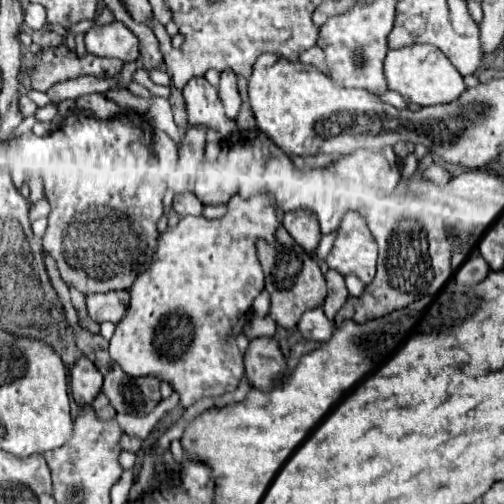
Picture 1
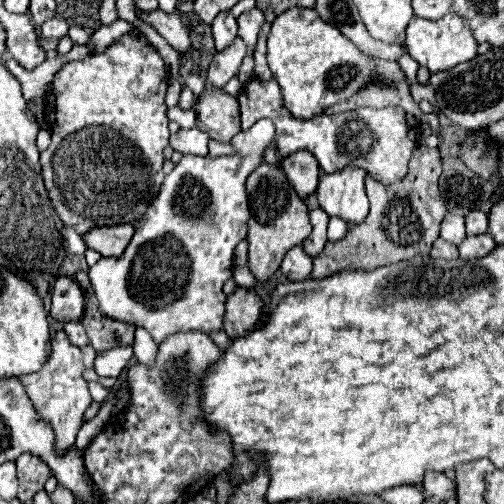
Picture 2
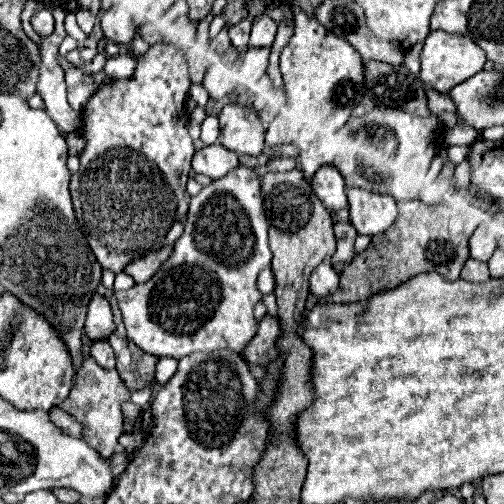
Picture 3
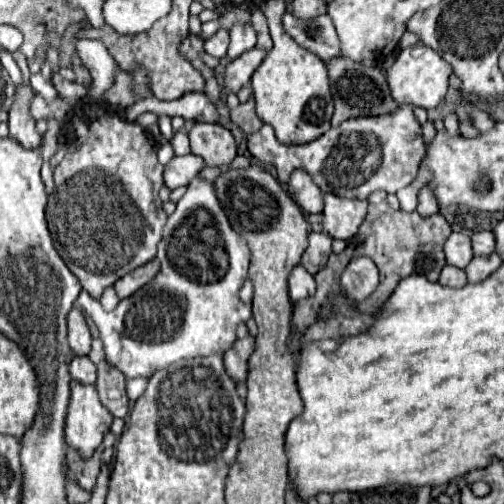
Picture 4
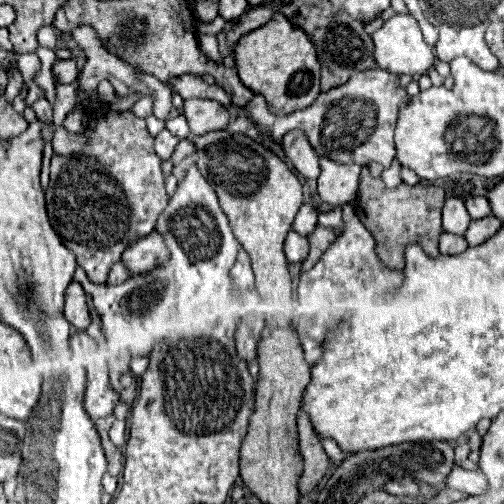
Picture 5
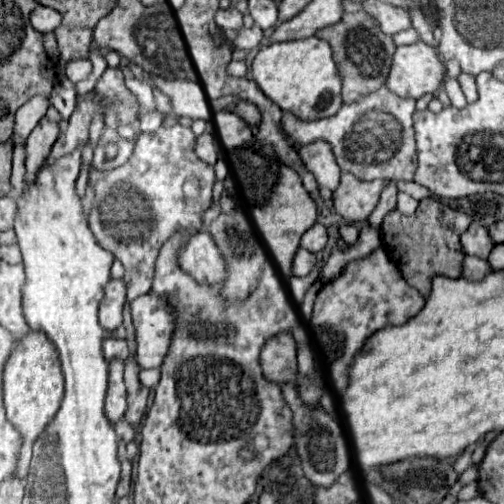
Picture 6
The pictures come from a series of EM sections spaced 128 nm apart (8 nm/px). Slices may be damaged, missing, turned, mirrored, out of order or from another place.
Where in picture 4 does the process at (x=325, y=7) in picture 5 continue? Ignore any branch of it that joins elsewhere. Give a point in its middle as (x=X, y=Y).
(x=359, y=92)

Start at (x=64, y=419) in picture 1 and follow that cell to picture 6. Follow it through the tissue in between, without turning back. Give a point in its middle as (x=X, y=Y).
(x=33, y=388)

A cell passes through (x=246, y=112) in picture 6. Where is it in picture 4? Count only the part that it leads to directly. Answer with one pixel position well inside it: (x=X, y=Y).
(x=195, y=106)

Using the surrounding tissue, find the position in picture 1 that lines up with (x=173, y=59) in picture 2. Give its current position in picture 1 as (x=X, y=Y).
(x=152, y=124)

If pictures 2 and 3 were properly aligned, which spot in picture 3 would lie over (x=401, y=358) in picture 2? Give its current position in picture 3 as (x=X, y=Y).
(x=430, y=375)

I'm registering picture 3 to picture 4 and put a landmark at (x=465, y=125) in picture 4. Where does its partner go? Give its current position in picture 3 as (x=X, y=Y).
(x=487, y=116)

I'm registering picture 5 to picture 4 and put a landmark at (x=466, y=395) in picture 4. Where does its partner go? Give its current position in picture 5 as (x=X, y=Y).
(x=477, y=357)

